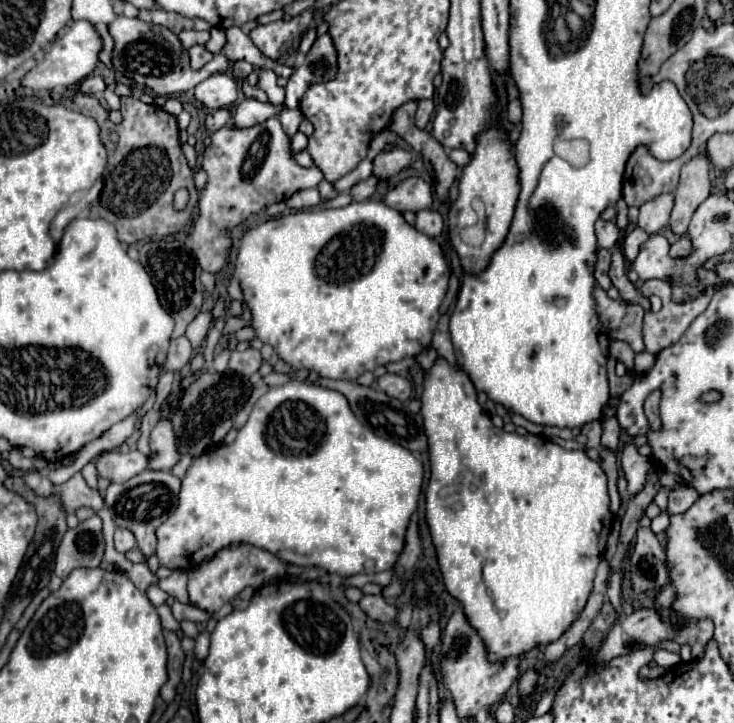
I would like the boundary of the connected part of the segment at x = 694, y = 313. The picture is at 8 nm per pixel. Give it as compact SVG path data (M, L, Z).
M648 279L648 281L644 281L642 287L640 287L642 297L658 295L658 297L662 299L662 309L660 309L658 313L652 311L652 309L648 309L646 315L644 315L644 329L642 329L642 333L644 333L646 351L652 353L652 355L656 355L656 353L660 353L662 349L674 345L674 343L682 337L682 333L688 329L688 325L706 309L706 305L710 303L710 299L712 299L712 295L716 293L716 289L718 289L716 285L708 285L708 287L704 287L704 291L700 291L696 297L692 297L692 299L688 299L688 301L684 301L684 303L676 303L676 301L672 299L672 289L670 289L670 285L668 285L666 281L662 281L662 279Z

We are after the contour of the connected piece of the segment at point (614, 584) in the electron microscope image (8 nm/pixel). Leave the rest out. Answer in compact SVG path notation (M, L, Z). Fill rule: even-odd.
M612 571L608 577L608 599L616 607L616 611L620 611L620 583L622 583L620 573Z

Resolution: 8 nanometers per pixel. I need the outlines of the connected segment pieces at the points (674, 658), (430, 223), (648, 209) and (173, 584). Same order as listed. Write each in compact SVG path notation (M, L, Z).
M656 651L656 653L654 653L654 661L656 661L660 667L670 669L670 667L674 667L674 665L680 663L680 655L670 653L670 651Z
M432 209L416 211L416 229L420 229L422 233L428 233L428 237L440 235L444 229L442 215L438 211L432 211Z
M662 193L650 201L646 201L640 207L640 217L638 217L638 227L646 233L658 233L664 229L670 221L670 211L674 205L674 195L672 193Z
M174 571L168 579L160 579L158 587L164 589L168 595L172 595L176 601L190 603L188 591L186 591L186 573L184 571Z

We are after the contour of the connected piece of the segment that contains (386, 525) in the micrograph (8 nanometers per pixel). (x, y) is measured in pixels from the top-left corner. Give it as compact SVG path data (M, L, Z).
M292 379L292 381L288 381L282 387L272 387L268 393L264 393L256 401L246 425L238 431L238 437L236 437L236 441L232 445L220 445L214 451L208 451L202 457L194 459L194 463L190 465L186 477L182 479L180 503L178 503L176 511L156 531L156 535L158 535L158 551L156 551L156 555L158 555L160 563L170 567L170 569L190 569L190 565L198 565L200 561L212 557L216 551L220 551L220 549L224 549L224 547L228 547L232 543L248 543L248 545L254 545L254 547L270 551L280 561L294 563L294 565L322 567L324 571L336 573L340 577L368 573L368 569L372 569L372 567L374 567L372 571L386 571L386 569L394 567L394 563L398 561L398 557L400 557L400 553L404 549L408 521L410 521L412 513L418 507L422 481L424 481L422 463L408 449L404 449L402 445L396 445L396 441L376 437L370 429L360 425L360 421L356 419L356 415L352 413L350 405L348 405L348 399L342 393L326 389L326 387L320 387L320 385L310 383L310 381Z

